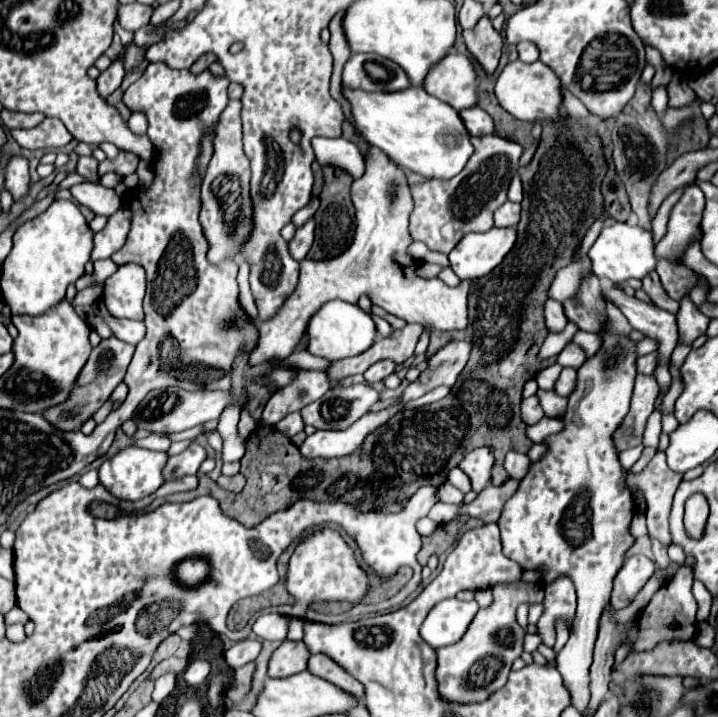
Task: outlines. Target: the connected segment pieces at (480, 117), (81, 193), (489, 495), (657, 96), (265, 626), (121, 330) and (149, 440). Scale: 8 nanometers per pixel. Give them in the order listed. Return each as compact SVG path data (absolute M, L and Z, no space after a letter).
M478 106L460 110L460 116L462 116L462 122L464 122L466 130L470 132L470 136L482 136L482 134L492 134L492 132L494 132L490 114L484 112L484 110L478 108Z
M84 182L84 184L76 184L70 188L72 196L88 206L94 214L104 214L104 216L112 216L118 210L118 196L114 190L108 190L100 184L92 184L92 182Z
M508 480L502 486L492 486L488 484L474 502L464 504L460 514L468 514L474 518L480 518L484 524L496 522L502 510L502 504L514 494L514 488L518 486L518 480Z
M656 88L654 96L652 96L652 108L656 110L656 114L664 114L666 112L666 104L668 104L666 88Z
M262 614L258 616L258 620L254 622L254 632L256 636L264 638L264 640L284 640L288 636L288 624L290 624L290 616L282 616L282 614Z
M94 302L92 308L94 308L94 312L96 312L98 316L102 316L102 318L108 322L108 326L112 328L112 332L114 332L116 338L120 338L120 340L124 340L124 342L128 342L128 344L138 344L138 342L146 336L146 326L144 326L144 322L118 320L118 318L110 316L110 314L104 310L104 304L102 304L102 302Z
M152 433L146 438L134 440L134 442L132 442L132 446L138 446L138 448L146 448L155 451L167 451L170 447L170 440L164 435Z

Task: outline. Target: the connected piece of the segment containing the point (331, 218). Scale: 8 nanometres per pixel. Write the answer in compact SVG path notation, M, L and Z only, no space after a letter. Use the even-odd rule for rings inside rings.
M324 168L324 188L320 194L320 208L314 214L316 220L316 240L308 252L310 260L330 260L340 256L350 244L352 244L352 236L356 230L354 224L354 206L350 200L350 186L352 186L352 176L348 176L342 170L336 168Z

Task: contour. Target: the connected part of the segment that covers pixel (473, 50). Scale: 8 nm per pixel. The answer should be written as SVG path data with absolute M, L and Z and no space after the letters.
M482 16L476 28L462 32L468 52L480 62L486 74L494 74L502 52L502 36L492 28L488 16Z

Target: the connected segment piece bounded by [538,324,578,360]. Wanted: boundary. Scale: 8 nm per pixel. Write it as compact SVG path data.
M568 324L564 328L564 332L560 332L560 334L548 334L548 338L544 340L544 344L542 344L540 352L538 352L538 358L548 360L548 358L558 356L570 344L570 340L572 340L572 336L576 332L578 332L578 328L574 328L574 324Z

